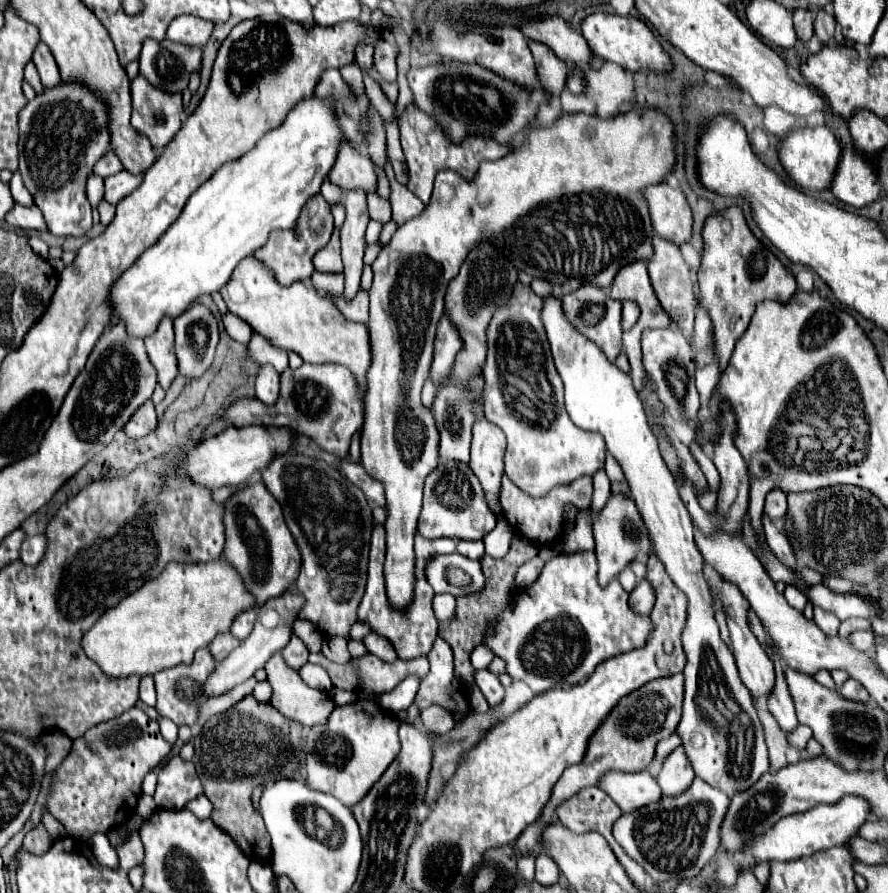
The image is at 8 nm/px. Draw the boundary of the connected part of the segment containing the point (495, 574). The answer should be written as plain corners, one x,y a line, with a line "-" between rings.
516,535
512,539
512,545
510,545
510,551
506,557
502,559
494,559
490,555
482,555
478,561
482,565
482,573
486,577
486,585
480,593
474,593
474,595
458,595
456,597
456,613
450,621
440,621
440,627
438,627
438,637
446,639
446,643
452,647
454,651
454,667
456,667
456,675
458,679
462,679
464,683
472,683
474,681
474,667
470,663
470,653
476,645
482,643
482,631
486,629
486,623
488,619
492,619
494,611
498,607
502,607
502,603
508,603
512,597
514,597
514,591
516,591
516,583
514,583
514,577
516,577
516,571
520,565
526,563
526,559
532,559
536,557
540,551
540,545
534,543
532,539
526,539
524,535

